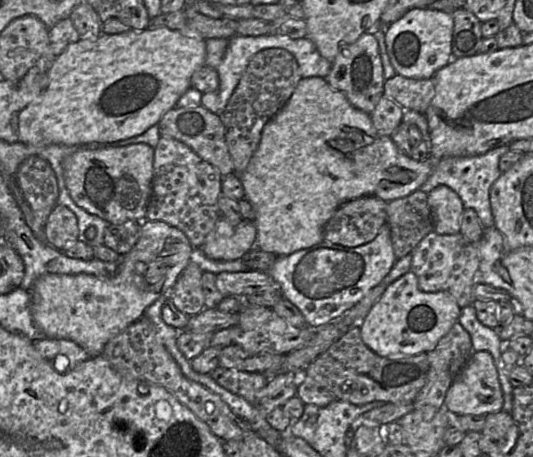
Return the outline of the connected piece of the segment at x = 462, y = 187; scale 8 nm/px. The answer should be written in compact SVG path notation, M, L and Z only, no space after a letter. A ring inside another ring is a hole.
M508 145L494 148L485 154L471 157L446 157L441 159L433 171L420 187L425 193L440 185L445 185L455 191L462 200L464 209L475 210L483 228L494 227L494 218L490 205L490 187L499 178L499 159L506 152L510 151Z

